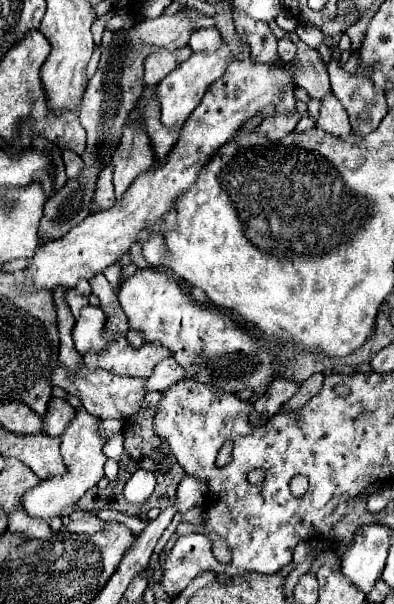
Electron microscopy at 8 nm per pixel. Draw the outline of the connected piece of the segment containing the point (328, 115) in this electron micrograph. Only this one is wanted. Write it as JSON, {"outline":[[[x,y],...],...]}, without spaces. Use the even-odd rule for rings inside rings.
{"outline":[[[334,94],[324,96],[322,108],[320,108],[320,118],[316,120],[316,126],[322,128],[324,132],[332,134],[334,138],[340,138],[340,140],[352,132],[350,122],[348,122],[348,114]]]}

